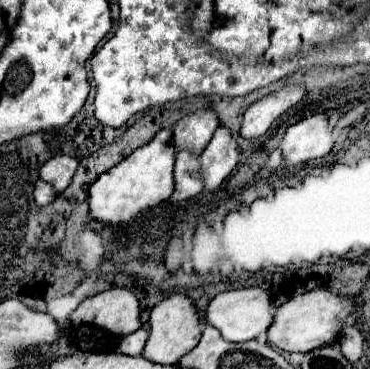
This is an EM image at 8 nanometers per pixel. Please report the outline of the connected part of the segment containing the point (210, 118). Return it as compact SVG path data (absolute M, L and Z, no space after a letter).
M201 109L185 115L173 127L173 145L175 149L189 149L193 153L201 153L211 141L217 127L219 119L213 109Z

